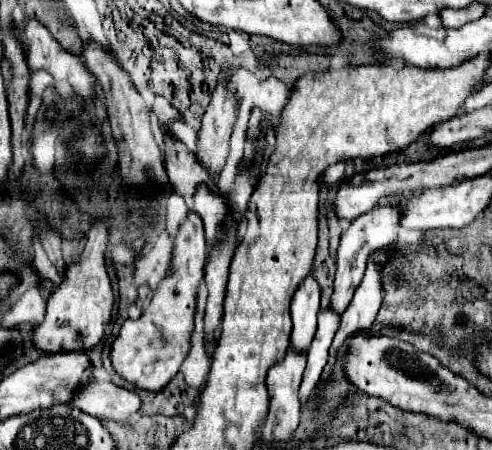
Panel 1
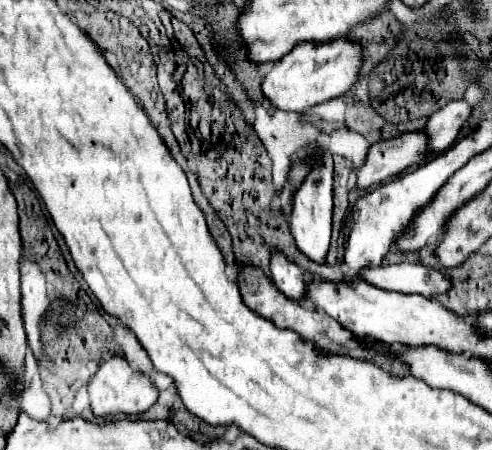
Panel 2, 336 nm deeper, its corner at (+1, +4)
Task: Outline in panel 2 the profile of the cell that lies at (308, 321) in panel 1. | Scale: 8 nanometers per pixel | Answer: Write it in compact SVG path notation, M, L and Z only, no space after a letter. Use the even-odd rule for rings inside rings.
M326 150L322 154L322 164L308 174L304 186L300 186L300 190L294 196L290 212L290 232L294 236L298 250L306 258L310 258L316 264L326 264L332 232L332 158Z

